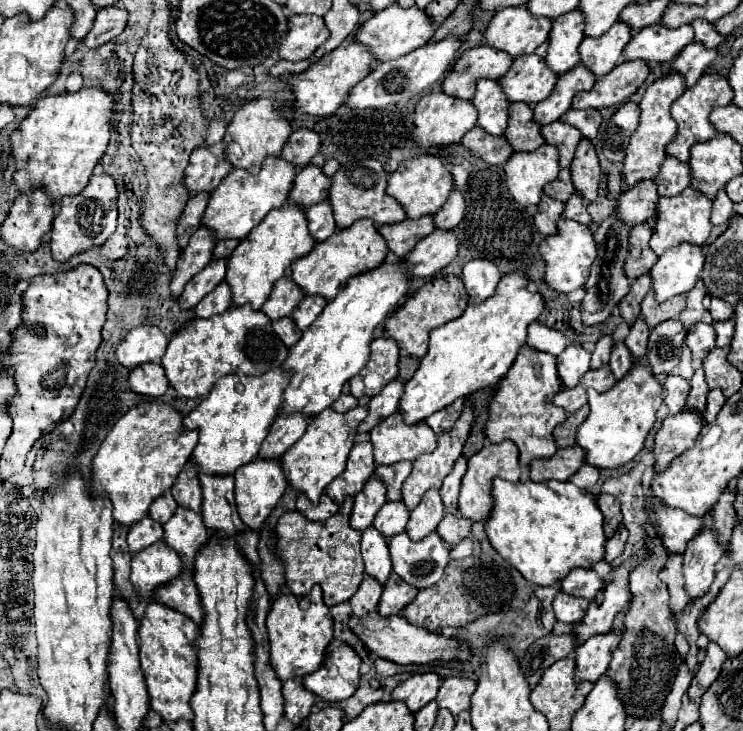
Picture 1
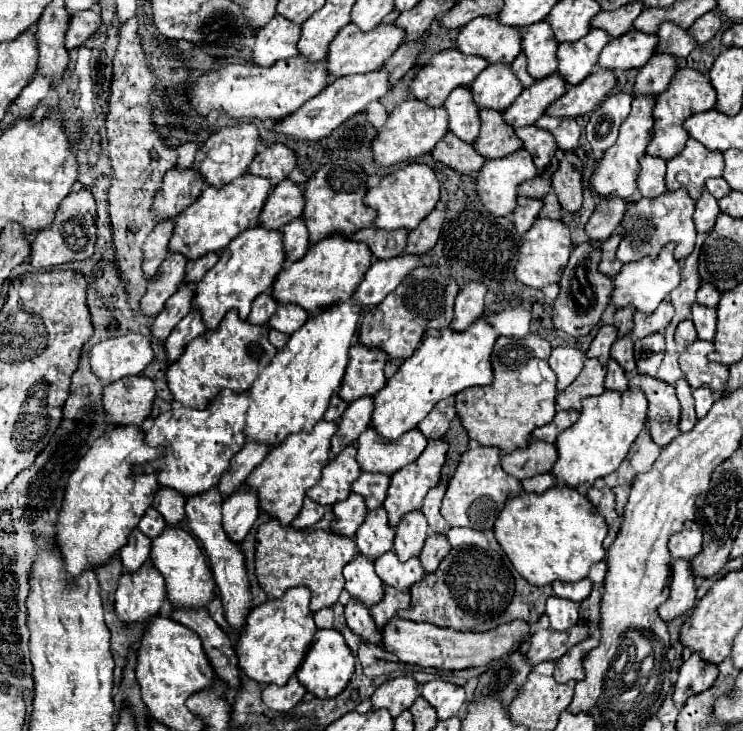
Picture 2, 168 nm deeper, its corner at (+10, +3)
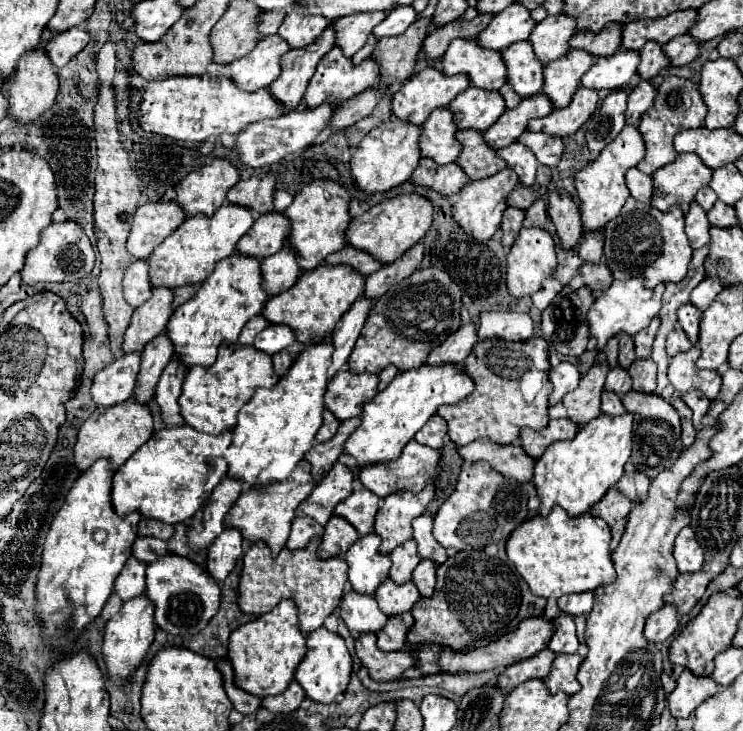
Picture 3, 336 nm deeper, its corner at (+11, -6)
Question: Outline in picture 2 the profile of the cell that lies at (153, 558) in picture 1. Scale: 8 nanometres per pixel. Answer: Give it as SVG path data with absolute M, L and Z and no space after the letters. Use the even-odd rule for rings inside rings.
M150 560L138 572L124 572L118 582L114 610L122 624L138 624L156 616L166 600L162 574L154 570Z

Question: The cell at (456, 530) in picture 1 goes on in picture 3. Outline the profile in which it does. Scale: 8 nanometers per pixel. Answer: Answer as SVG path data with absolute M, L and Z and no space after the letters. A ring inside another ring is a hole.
M421 561L413 571L413 583L423 597L431 597L435 591L435 571L437 565L433 565L433 561Z

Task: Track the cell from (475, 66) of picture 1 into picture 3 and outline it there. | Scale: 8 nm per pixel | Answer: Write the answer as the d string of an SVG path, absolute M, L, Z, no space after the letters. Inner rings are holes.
M425 67L423 71L411 75L407 79L407 83L401 85L401 89L393 95L393 115L399 117L399 119L405 119L405 121L411 121L415 125L421 125L427 121L429 113L437 107L447 107L449 101L453 101L461 91L465 91L467 87L471 85L469 77L465 77L465 73L459 73L459 75L445 75L441 71L437 71L435 67Z

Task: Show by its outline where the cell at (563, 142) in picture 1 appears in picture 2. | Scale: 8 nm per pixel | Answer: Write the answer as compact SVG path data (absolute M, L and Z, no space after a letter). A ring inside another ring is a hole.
M524 126L516 130L516 136L522 140L524 148L532 154L534 166L538 168L538 172L542 172L550 158L558 152L554 138L550 138L550 134L546 130L538 130L536 126Z

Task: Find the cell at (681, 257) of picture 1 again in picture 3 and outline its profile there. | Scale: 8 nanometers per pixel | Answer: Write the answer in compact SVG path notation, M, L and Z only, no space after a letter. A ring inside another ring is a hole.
M633 277L633 279L627 279L627 281L613 281L611 287L605 289L597 297L595 305L587 313L589 331L597 339L597 349L603 349L605 343L613 335L617 335L619 331L635 335L637 331L645 329L651 323L651 319L659 315L663 291L665 291L665 283L657 285L655 289L649 289L649 287L643 287L643 281L639 277Z

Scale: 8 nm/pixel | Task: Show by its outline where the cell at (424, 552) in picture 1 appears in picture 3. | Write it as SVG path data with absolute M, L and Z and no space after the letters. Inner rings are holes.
M389 577L377 587L377 593L375 593L375 599L385 615L399 615L409 611L419 597L421 595L417 593L417 587L413 585L413 581L407 581L405 585L397 585Z

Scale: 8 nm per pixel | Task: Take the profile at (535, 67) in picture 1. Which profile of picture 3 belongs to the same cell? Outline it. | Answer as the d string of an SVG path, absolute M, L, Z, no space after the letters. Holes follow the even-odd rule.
M469 87L449 103L449 109L455 115L459 129L473 127L477 131L485 131L501 117L505 111L505 101L499 91Z

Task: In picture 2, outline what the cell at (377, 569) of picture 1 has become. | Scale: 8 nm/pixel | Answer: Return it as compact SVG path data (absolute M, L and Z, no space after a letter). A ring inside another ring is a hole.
M356 556L344 566L344 578L344 590L350 594L352 600L364 604L366 608L372 608L382 600L384 584L382 580L378 580L374 564L370 564L370 560L362 560L362 556Z

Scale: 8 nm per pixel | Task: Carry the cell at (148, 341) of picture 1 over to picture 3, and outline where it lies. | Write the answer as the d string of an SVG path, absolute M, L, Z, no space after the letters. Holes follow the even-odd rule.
M125 353L103 367L91 385L93 401L107 407L131 399L137 385L137 369L141 369L141 353Z

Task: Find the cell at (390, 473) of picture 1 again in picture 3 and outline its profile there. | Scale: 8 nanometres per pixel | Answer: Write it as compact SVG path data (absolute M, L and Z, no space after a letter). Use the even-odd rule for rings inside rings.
M357 487L345 501L335 507L333 513L345 517L359 531L359 535L365 535L373 531L373 521L379 503L381 499L375 493L369 493L369 489L365 487Z

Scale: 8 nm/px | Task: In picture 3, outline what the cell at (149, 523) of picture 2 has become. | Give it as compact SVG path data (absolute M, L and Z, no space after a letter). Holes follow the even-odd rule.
M137 537L133 543L133 555L145 563L151 563L165 553L167 553L167 543L155 537Z

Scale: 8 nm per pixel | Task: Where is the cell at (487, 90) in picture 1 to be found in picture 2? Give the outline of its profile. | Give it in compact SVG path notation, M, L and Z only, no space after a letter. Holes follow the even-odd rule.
M456 88L446 98L444 108L448 112L448 132L458 136L462 142L472 144L478 136L478 110L470 100L468 88Z

